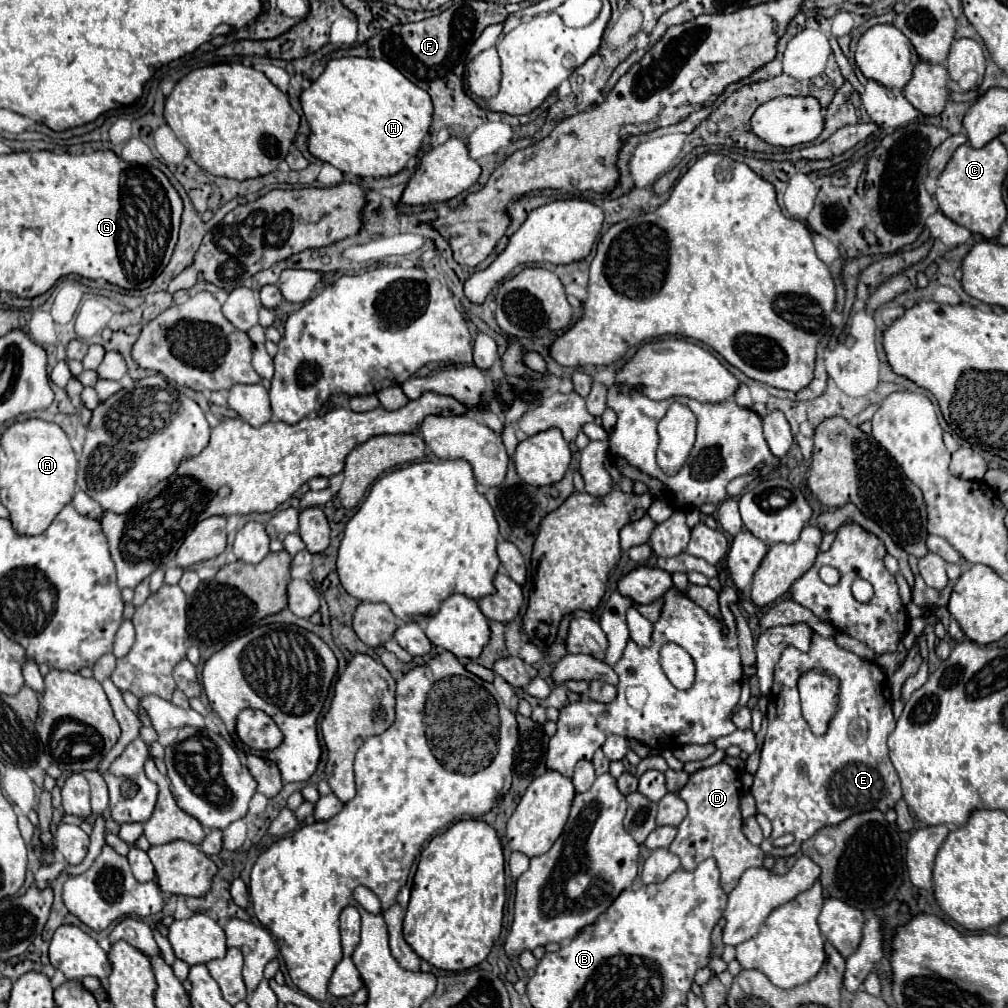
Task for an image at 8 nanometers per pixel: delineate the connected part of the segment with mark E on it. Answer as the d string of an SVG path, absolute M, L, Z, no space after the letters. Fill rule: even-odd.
M813 633L811 637L811 649L809 653L799 651L793 645L787 645L777 667L775 667L775 681L769 693L769 707L767 707L767 735L761 749L761 765L755 773L755 781L751 787L751 795L757 801L757 811L767 815L773 823L773 833L769 839L761 843L761 849L765 855L771 855L775 859L795 855L801 849L801 843L811 839L821 827L837 825L845 821L847 817L871 809L879 809L887 813L887 809L893 809L895 803L903 797L901 795L901 783L899 775L889 759L887 751L887 737L895 729L895 717L891 711L891 689L887 683L887 675L883 669L867 661L835 643L835 637L821 637L819 633ZM811 669L821 669L823 673L837 677L839 681L839 703L833 719L829 721L827 733L817 737L811 733L809 723L803 717L801 711L801 699L799 699L799 677ZM785 833L795 835L795 843L777 849L773 847L773 841Z

